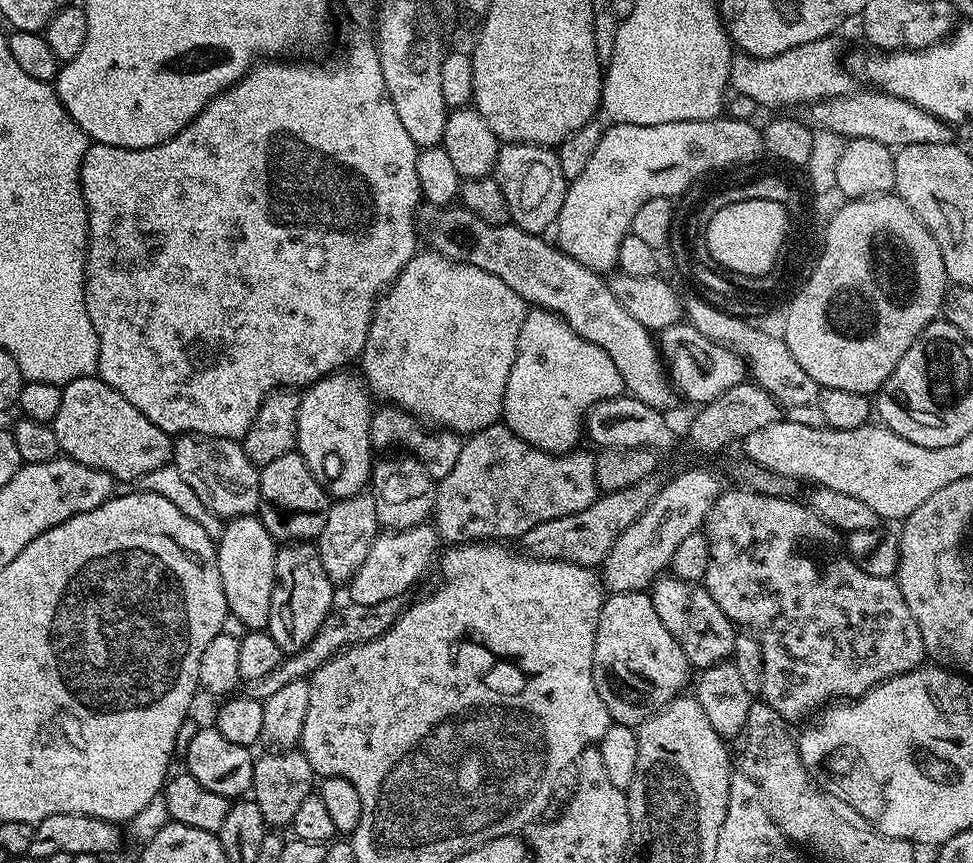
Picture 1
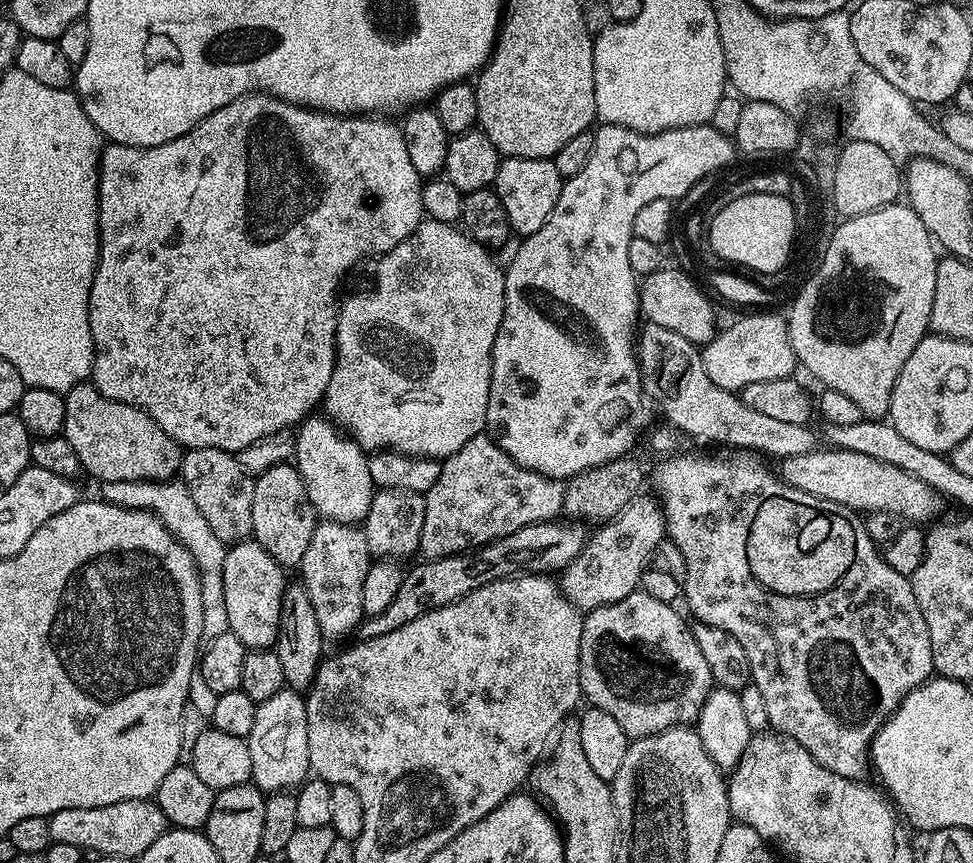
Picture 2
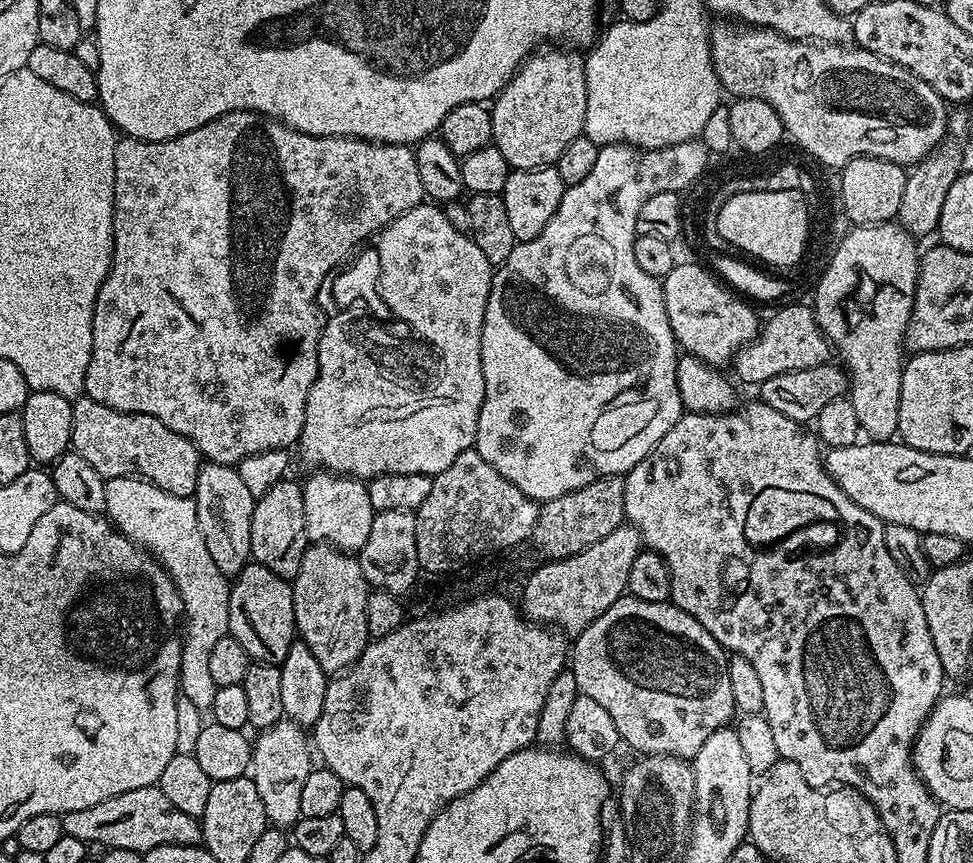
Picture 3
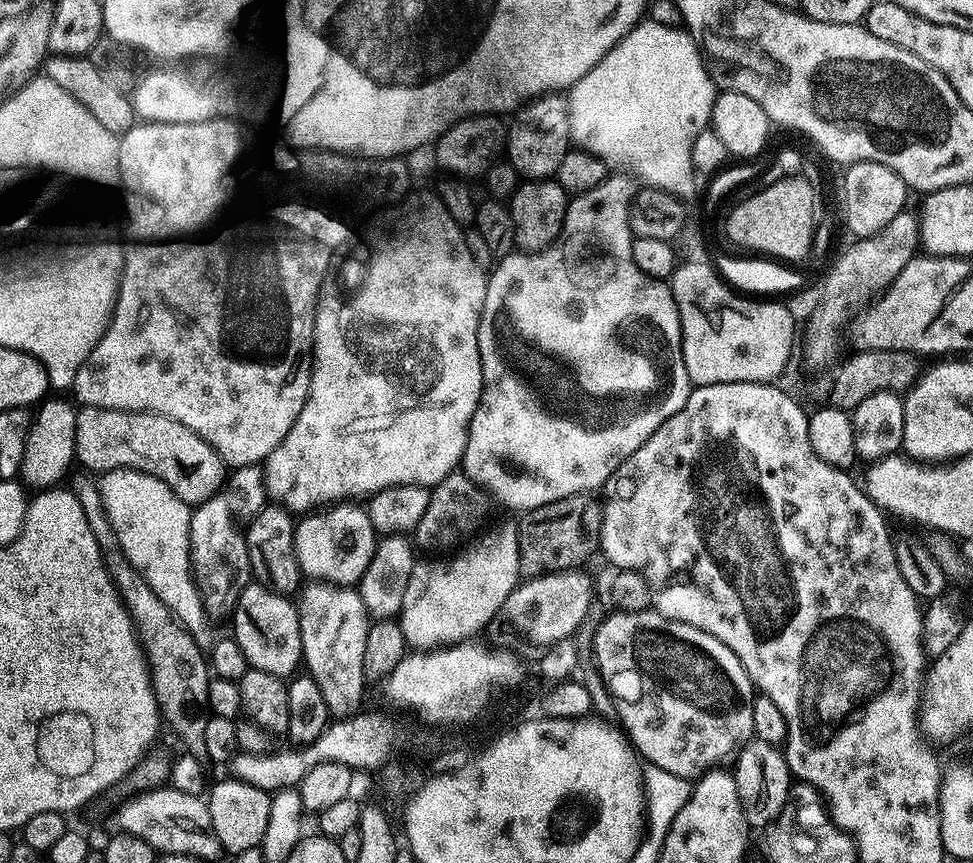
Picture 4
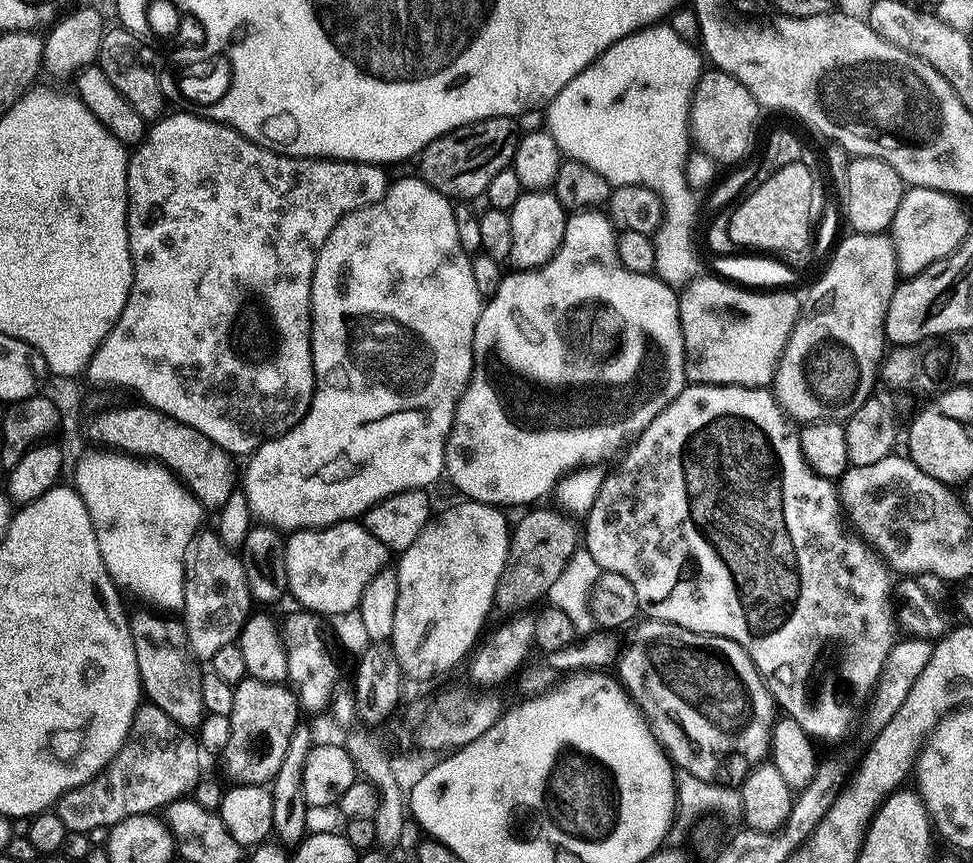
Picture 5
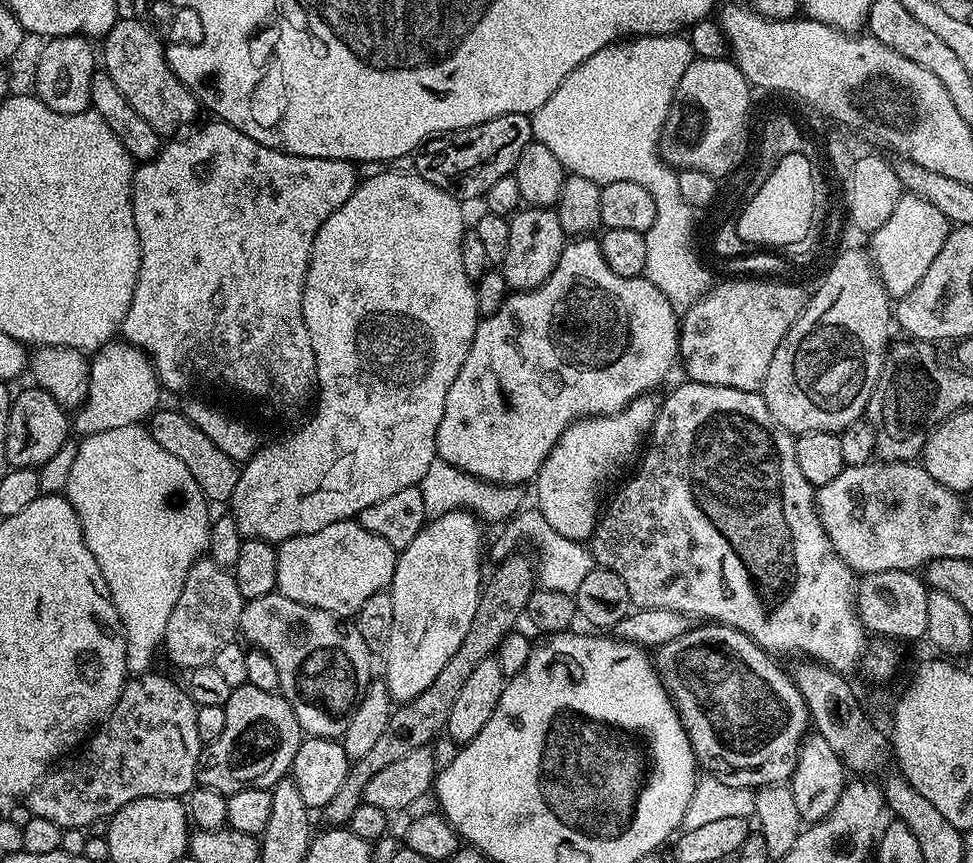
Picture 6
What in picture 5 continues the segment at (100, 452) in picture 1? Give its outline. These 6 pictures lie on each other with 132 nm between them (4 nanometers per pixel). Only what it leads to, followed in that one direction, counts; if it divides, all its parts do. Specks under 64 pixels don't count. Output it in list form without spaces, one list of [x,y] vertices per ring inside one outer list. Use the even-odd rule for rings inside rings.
[[[147,406],[135,407],[112,408],[109,412],[98,413],[92,421],[87,421],[87,439],[91,443],[93,440],[96,443],[93,445],[99,446],[101,449],[123,452],[126,456],[135,456],[164,465],[191,492],[194,499],[204,505],[205,509],[220,509],[226,502],[226,498],[230,498],[230,494],[237,491],[238,488],[238,468],[236,472],[235,466],[232,465],[235,464],[233,457],[214,442],[210,442],[210,438],[206,438],[206,434],[198,434],[198,430],[194,430],[194,426],[186,426],[182,422]]]

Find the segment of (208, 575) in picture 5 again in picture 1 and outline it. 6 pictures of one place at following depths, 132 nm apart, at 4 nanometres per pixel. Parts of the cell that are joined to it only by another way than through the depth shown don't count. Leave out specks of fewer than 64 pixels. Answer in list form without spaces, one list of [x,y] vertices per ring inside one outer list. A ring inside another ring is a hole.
[[[186,432],[175,437],[172,445],[171,467],[182,474],[182,478],[198,494],[199,500],[214,515],[221,518],[235,518],[253,515],[260,507],[260,468],[250,462],[244,453],[244,445],[240,440],[207,436],[197,432]]]

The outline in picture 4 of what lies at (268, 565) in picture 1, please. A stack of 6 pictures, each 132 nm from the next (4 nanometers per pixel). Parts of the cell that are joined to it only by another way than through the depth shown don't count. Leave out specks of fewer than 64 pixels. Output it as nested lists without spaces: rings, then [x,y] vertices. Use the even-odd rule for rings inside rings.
[[[250,582],[238,598],[231,620],[236,631],[233,632],[234,639],[238,646],[242,646],[242,654],[246,654],[251,667],[281,678],[291,677],[301,667],[304,651],[300,614],[289,597],[270,590],[264,584]]]

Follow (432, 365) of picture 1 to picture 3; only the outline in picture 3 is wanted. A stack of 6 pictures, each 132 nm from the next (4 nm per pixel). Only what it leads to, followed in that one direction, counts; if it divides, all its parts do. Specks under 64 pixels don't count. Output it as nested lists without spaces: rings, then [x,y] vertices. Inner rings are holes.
[[[444,224],[444,242],[434,244],[432,250],[434,250],[436,258],[422,258],[420,264],[414,262],[410,266],[410,274],[402,274],[402,270],[388,268],[388,272],[384,274],[384,294],[388,296],[388,303],[392,304],[392,308],[396,308],[396,312],[400,312],[400,316],[404,316],[408,323],[416,324],[416,332],[420,332],[420,336],[428,336],[428,340],[436,340],[436,344],[432,344],[432,348],[428,348],[428,344],[424,344],[424,352],[420,352],[420,364],[393,364],[393,368],[408,368],[408,372],[404,372],[404,376],[408,376],[408,380],[424,380],[424,376],[428,376],[428,380],[432,380],[432,372],[436,372],[436,380],[440,380],[440,384],[436,384],[436,388],[432,388],[432,392],[424,392],[424,388],[420,388],[416,392],[416,396],[408,396],[408,392],[396,392],[396,384],[388,384],[388,380],[384,380],[384,372],[376,372],[376,368],[372,368],[372,372],[368,372],[368,368],[356,368],[356,372],[344,372],[344,368],[332,368],[332,364],[323,364],[320,373],[316,376],[314,386],[306,398],[306,418],[298,441],[301,458],[306,463],[313,464],[311,466],[313,469],[335,472],[341,476],[354,476],[365,482],[382,474],[426,474],[434,477],[442,470],[446,470],[446,466],[450,466],[454,462],[454,458],[458,458],[458,454],[462,454],[466,449],[475,445],[478,414],[482,410],[484,401],[481,362],[482,322],[485,321],[486,302],[489,300],[494,266],[469,235],[460,231],[452,232],[446,224]]]

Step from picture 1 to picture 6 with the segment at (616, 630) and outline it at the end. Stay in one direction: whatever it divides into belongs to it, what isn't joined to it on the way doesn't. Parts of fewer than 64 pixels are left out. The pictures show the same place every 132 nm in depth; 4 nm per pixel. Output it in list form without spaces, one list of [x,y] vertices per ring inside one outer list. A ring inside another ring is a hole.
[[[704,622],[699,626],[692,627],[680,638],[674,638],[669,644],[664,644],[661,648],[655,649],[654,663],[656,672],[660,675],[661,682],[664,683],[665,690],[672,697],[673,704],[676,705],[676,713],[680,715],[680,720],[684,723],[684,729],[688,731],[688,737],[696,755],[696,763],[707,775],[718,778],[718,782],[726,782],[726,786],[742,786],[753,790],[764,788],[767,784],[788,784],[791,781],[792,771],[796,765],[797,751],[810,728],[808,707],[802,698],[802,694],[796,689],[795,679],[789,673],[787,676],[776,665],[779,663],[764,649],[757,646],[752,641],[751,636],[742,634],[737,628],[727,628],[724,624]]]

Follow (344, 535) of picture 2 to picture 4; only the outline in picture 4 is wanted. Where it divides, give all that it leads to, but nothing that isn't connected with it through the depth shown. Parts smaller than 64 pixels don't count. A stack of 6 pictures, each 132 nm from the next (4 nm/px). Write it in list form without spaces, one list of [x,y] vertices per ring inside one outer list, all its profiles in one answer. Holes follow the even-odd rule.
[[[312,582],[309,585],[309,588],[307,585],[298,596],[302,650],[304,651],[302,664],[307,675],[312,676],[314,682],[318,682],[318,690],[322,690],[322,698],[326,698],[329,717],[349,717],[353,715],[360,699],[364,696],[364,680],[366,681],[364,655],[366,654],[366,634],[370,623],[370,613],[355,587],[325,582]]]

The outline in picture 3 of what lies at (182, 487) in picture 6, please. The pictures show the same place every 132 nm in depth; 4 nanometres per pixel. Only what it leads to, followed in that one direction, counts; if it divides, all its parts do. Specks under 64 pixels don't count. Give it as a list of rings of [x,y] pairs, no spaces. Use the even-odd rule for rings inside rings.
[[[110,476],[105,479],[106,486],[106,516],[126,538],[130,538],[136,547],[144,549],[148,555],[154,557],[168,572],[174,582],[178,594],[184,603],[186,617],[186,631],[182,639],[182,662],[180,663],[179,691],[197,708],[207,713],[214,702],[217,686],[210,674],[210,649],[218,643],[218,638],[229,635],[230,622],[230,580],[218,570],[214,558],[210,558],[210,550],[206,550],[206,542],[202,538],[202,530],[198,530],[198,514],[196,501],[191,496],[170,494],[149,480],[142,480],[138,476]]]

